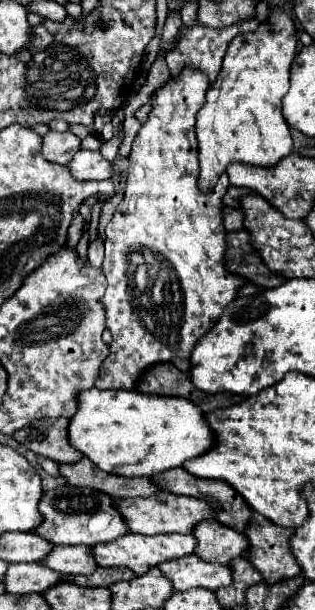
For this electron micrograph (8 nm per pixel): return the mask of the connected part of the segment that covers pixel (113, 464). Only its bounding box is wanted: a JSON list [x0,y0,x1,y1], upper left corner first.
[69,388,217,476]

